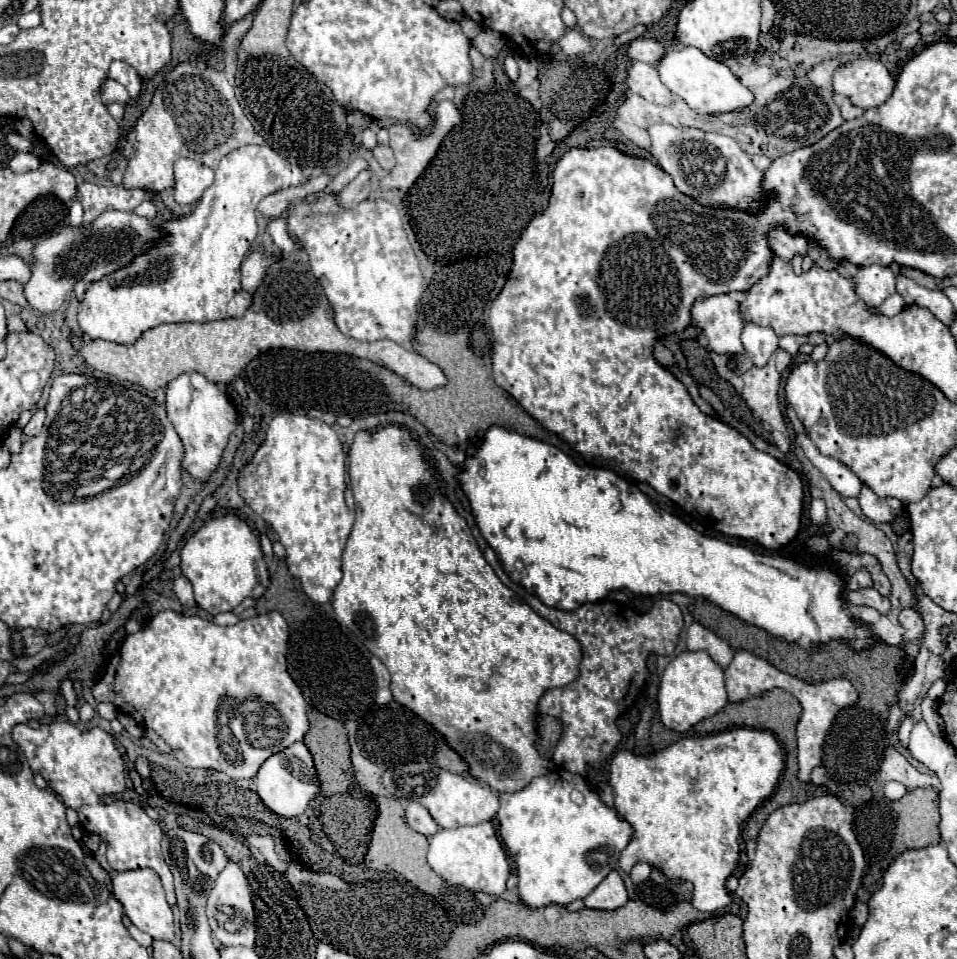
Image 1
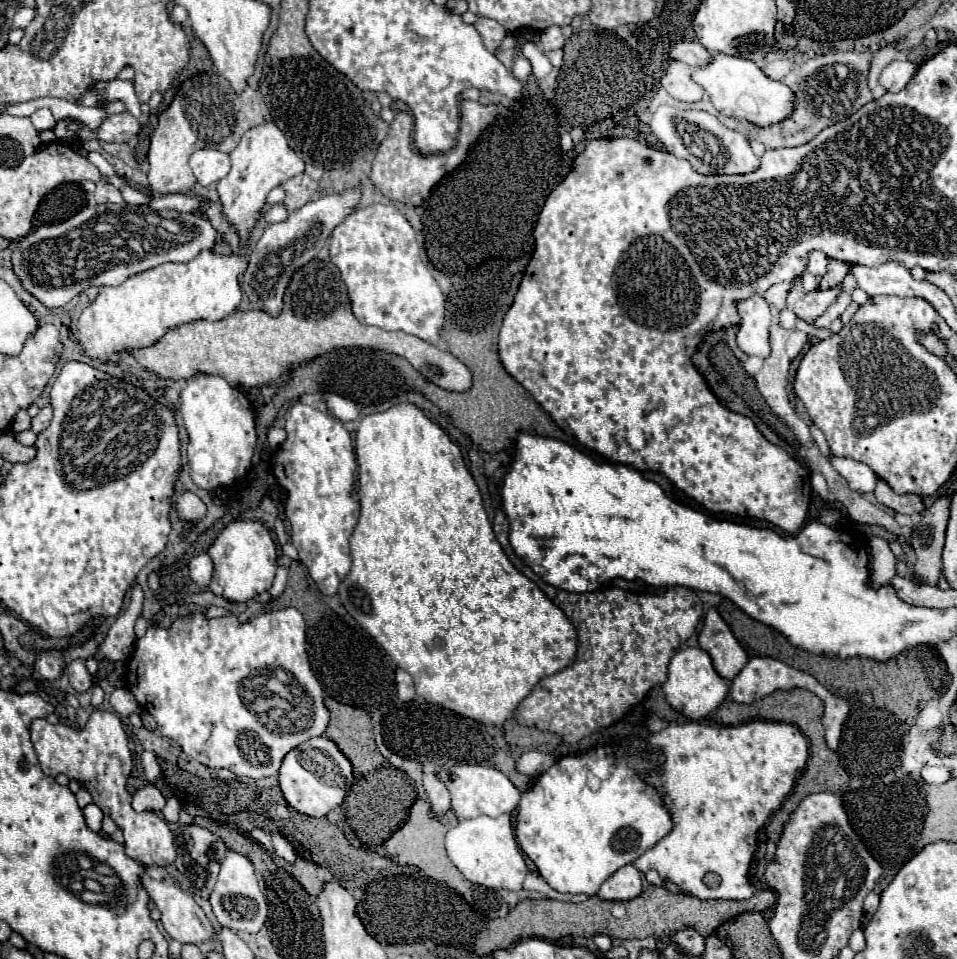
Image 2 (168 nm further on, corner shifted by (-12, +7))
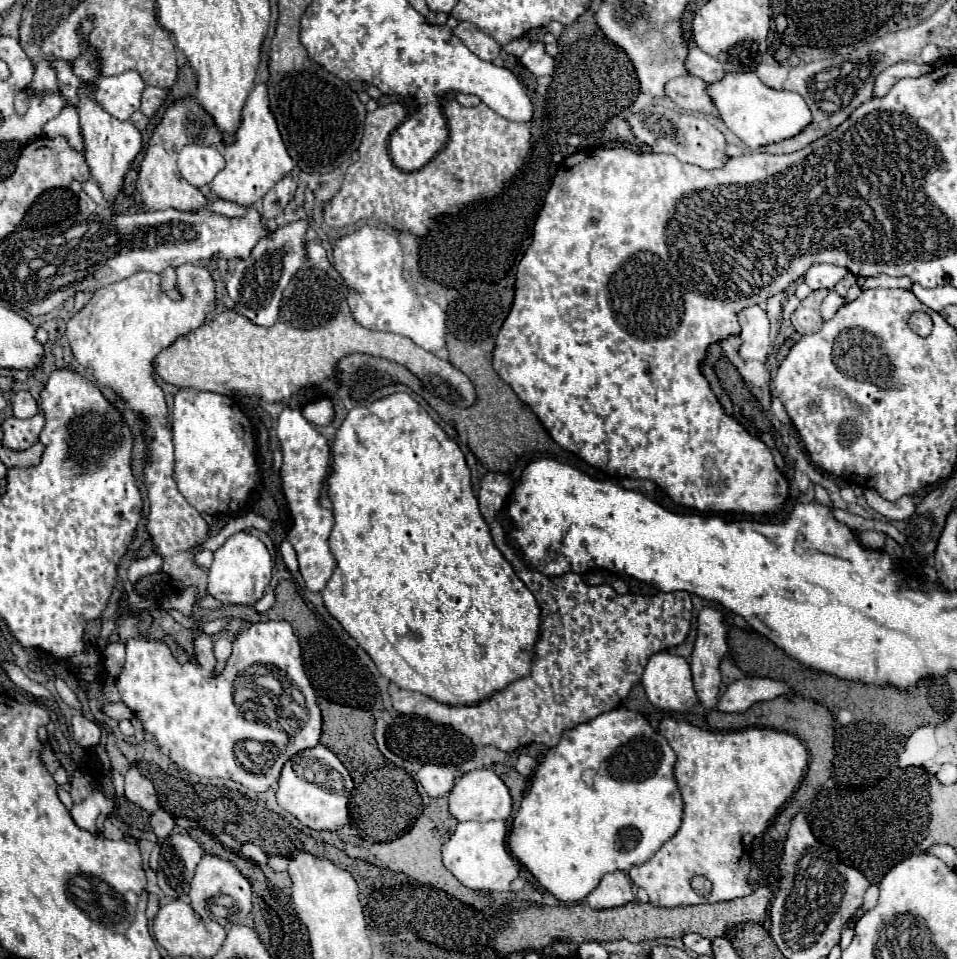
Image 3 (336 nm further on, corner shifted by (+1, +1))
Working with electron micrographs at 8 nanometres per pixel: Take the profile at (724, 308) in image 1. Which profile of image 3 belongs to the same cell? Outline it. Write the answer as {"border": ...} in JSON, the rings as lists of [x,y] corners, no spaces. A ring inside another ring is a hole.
{"border":[[[749,306],[739,314],[741,324],[741,350],[743,360],[765,362],[769,354],[769,318],[761,306]]]}

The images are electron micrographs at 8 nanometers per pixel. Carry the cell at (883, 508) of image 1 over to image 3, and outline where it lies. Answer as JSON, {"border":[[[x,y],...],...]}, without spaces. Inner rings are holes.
{"border":[[[867,488],[865,500],[875,512],[879,512],[881,516],[885,516],[889,520],[905,520],[915,512],[915,504],[913,504],[911,496],[903,496],[897,502],[889,502],[889,500],[881,498],[873,488]]]}

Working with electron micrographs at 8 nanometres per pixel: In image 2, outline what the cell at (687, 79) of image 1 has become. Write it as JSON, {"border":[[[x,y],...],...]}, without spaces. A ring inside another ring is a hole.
{"border":[[[718,52],[712,56],[710,64],[700,66],[692,72],[692,80],[706,90],[714,108],[720,114],[730,118],[748,120],[748,122],[766,126],[766,124],[776,124],[778,120],[784,120],[794,108],[792,106],[794,94],[790,92],[790,88],[784,86],[782,82],[770,80],[752,60],[746,60],[746,58],[736,58],[736,56]]]}

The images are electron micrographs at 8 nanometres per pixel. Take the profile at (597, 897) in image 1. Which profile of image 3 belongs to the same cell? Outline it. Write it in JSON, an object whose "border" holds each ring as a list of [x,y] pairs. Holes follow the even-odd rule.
{"border":[[[611,872],[605,874],[599,886],[587,896],[587,904],[593,910],[603,910],[603,908],[617,908],[625,906],[635,900],[635,894],[631,890],[631,880],[625,872]]]}

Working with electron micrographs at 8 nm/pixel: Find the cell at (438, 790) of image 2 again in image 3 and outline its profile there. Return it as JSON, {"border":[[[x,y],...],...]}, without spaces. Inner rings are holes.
{"border":[[[425,764],[417,772],[417,782],[425,788],[425,792],[431,798],[439,798],[445,792],[451,790],[455,778],[455,770],[451,766],[441,766],[441,764]]]}

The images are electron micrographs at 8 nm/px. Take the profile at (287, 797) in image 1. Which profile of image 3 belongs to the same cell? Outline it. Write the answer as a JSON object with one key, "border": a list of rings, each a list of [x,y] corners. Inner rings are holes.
{"border":[[[315,746],[295,754],[281,772],[277,786],[277,802],[291,812],[301,824],[313,830],[341,830],[351,824],[349,796],[353,792],[353,780],[343,762],[325,746]]]}

